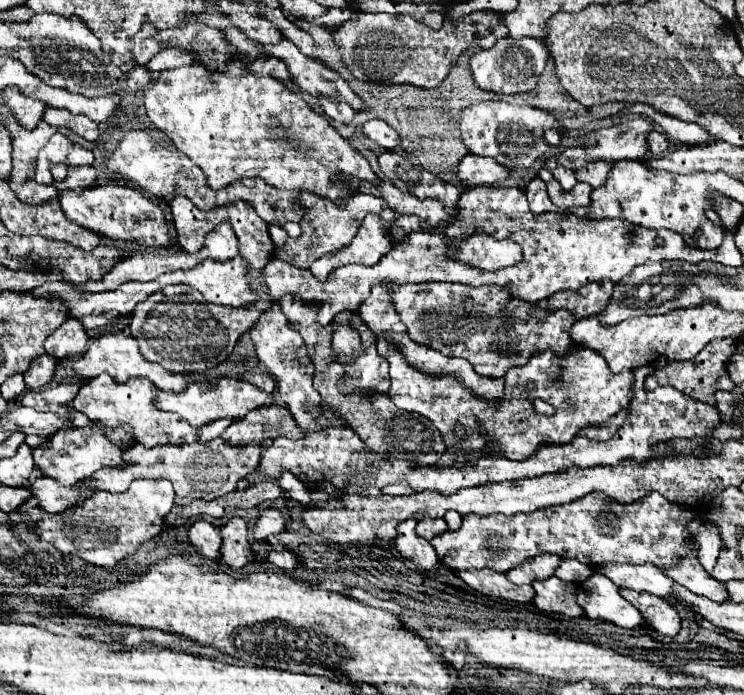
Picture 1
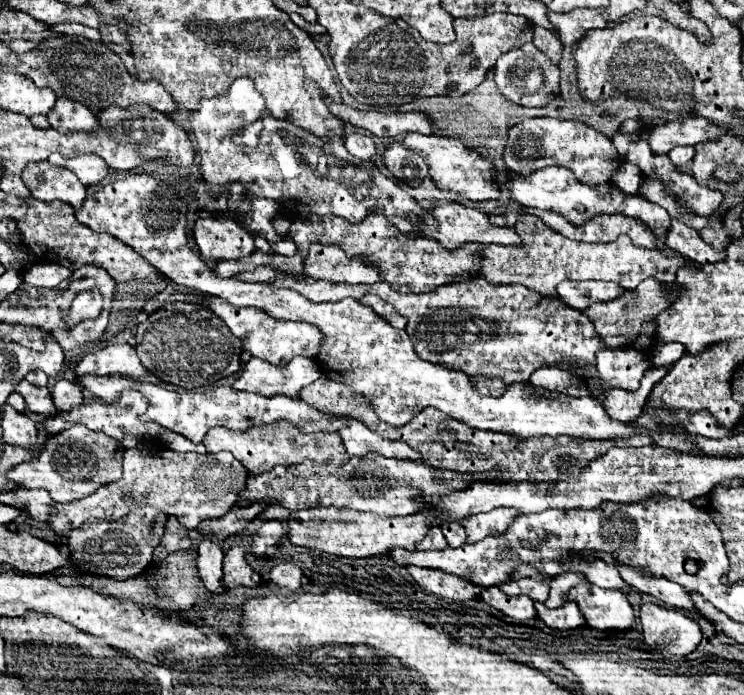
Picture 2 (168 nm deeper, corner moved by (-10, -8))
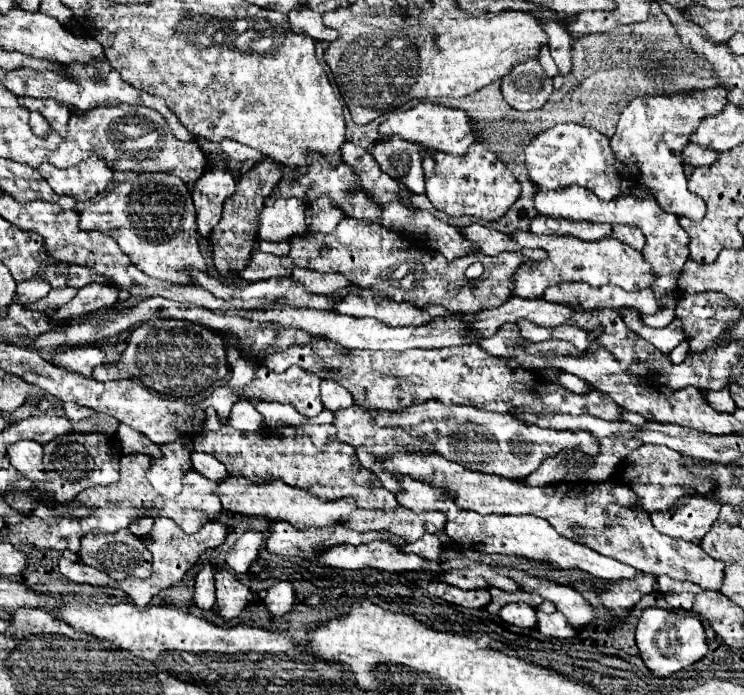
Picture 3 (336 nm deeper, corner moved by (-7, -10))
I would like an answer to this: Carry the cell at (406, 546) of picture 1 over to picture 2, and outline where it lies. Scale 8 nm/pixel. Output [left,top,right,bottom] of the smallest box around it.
[408,566,480,602]

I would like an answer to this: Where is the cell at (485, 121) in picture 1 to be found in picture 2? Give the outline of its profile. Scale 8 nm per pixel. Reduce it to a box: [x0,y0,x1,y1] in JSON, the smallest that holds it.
[504,118,622,186]

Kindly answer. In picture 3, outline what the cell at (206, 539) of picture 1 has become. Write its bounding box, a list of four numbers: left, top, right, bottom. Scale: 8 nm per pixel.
[195,562,215,610]

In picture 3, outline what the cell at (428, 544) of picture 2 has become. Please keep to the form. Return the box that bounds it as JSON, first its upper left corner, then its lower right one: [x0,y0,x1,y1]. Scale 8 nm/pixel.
[401,534,443,560]

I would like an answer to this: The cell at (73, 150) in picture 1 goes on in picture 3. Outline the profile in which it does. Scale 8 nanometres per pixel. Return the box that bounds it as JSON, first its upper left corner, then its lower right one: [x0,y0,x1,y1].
[37,156,113,200]

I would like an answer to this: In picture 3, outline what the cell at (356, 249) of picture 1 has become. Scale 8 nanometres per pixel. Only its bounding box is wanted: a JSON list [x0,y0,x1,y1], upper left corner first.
[293,268,349,294]

